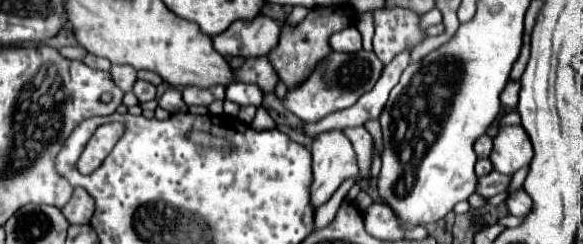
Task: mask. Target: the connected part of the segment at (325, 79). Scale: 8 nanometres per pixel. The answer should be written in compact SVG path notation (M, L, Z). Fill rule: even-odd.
M332 51L320 65L316 65L310 79L306 79L298 89L288 91L284 107L298 115L304 123L320 121L322 117L352 107L364 93L368 93L382 75L382 61L374 51L358 51L358 53L336 53Z

